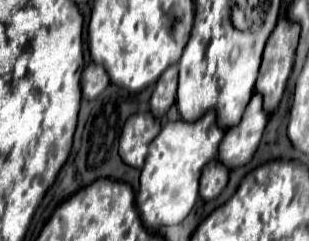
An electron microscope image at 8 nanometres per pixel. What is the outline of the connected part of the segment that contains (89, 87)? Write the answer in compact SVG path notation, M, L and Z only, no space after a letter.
M92 62L84 68L84 72L82 72L82 96L86 100L94 100L108 84L110 84L110 80L108 80L104 66L98 66Z

